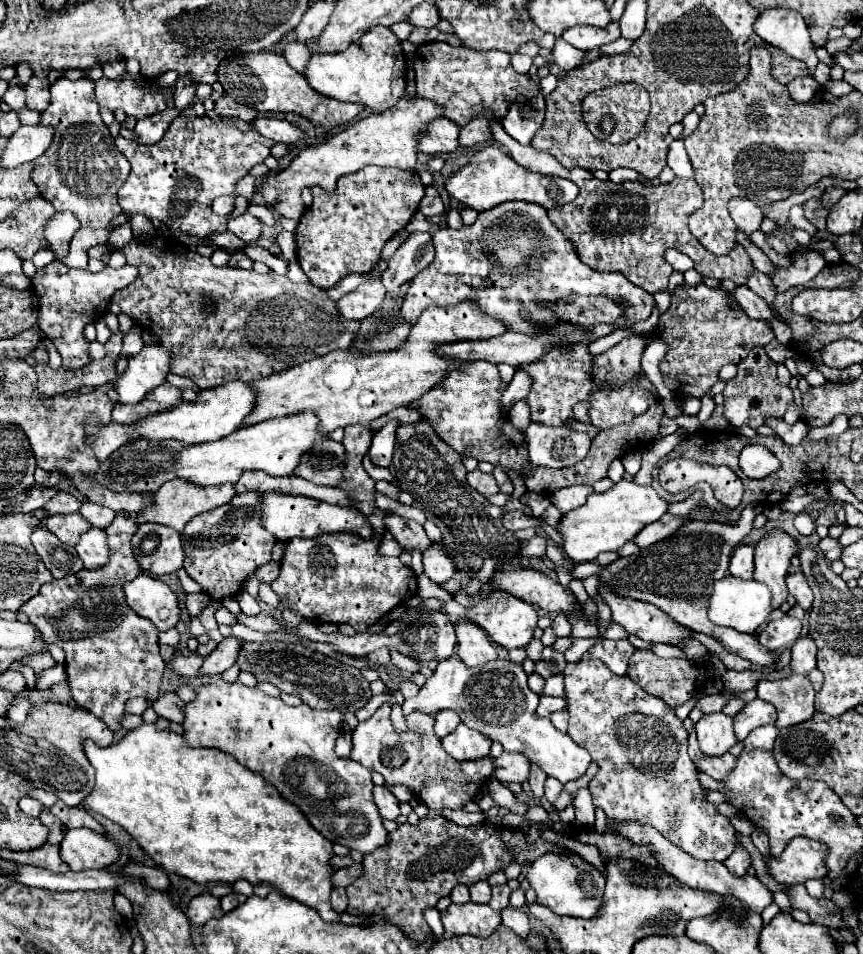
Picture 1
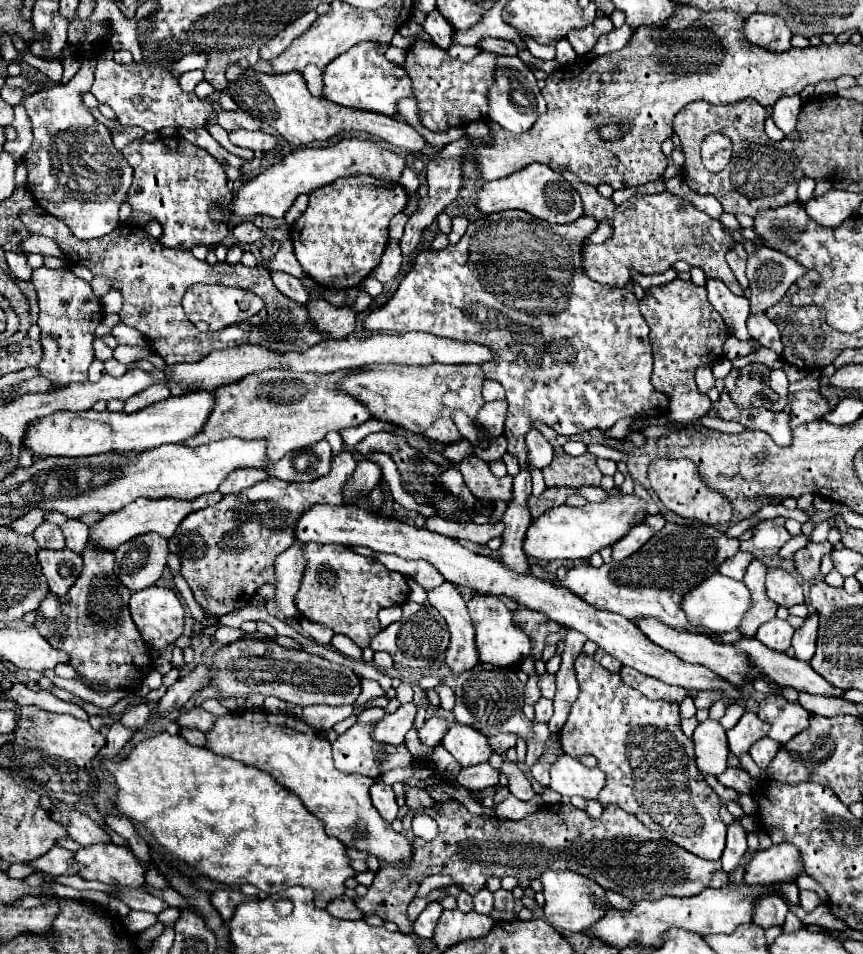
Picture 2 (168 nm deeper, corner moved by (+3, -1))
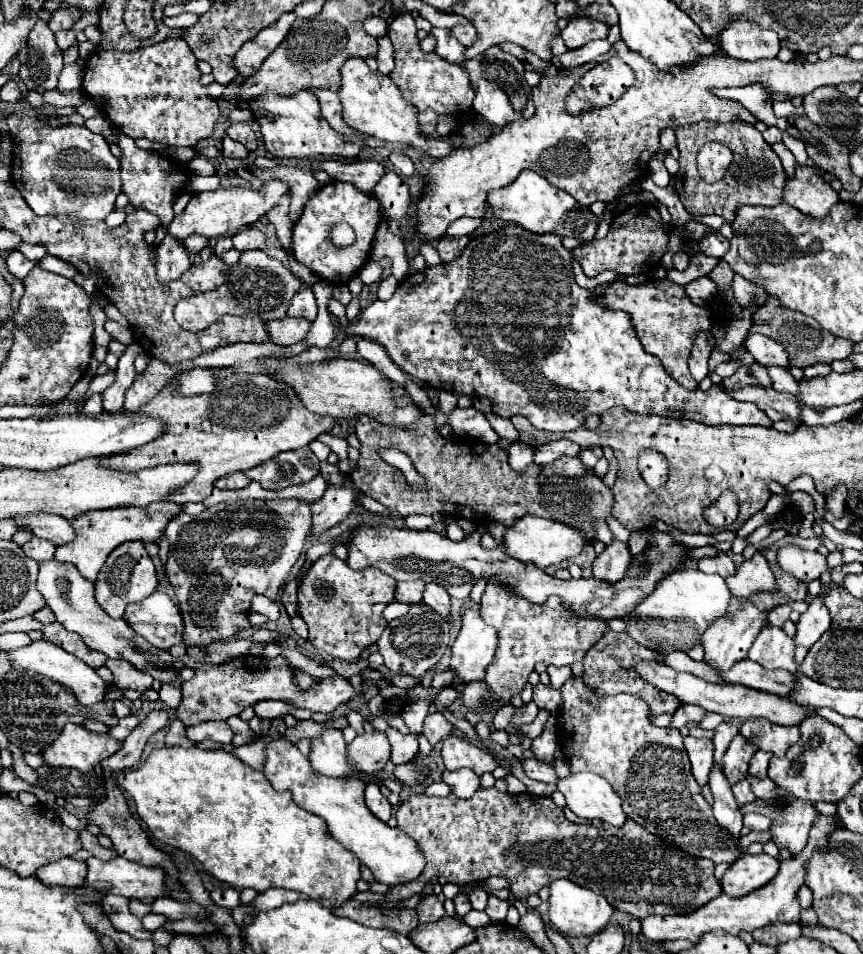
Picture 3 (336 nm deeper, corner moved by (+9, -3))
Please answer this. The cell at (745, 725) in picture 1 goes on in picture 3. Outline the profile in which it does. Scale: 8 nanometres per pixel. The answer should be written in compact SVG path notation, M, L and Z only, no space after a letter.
M736 734L722 758L724 762L724 776L728 778L730 784L736 784L744 778L746 770L748 770L748 762L752 758L752 754L756 752L756 744L750 744L746 738L742 738L742 734Z

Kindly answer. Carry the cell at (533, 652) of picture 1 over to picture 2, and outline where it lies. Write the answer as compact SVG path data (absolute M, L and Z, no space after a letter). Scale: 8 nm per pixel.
M536 672L529 676L525 686L524 702L528 705L534 705L541 697L541 692L538 688L538 680L540 675Z

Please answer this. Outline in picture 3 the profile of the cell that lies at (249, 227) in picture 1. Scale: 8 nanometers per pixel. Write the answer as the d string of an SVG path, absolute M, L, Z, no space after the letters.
M248 228L242 230L242 232L238 232L238 234L234 234L232 240L234 240L234 248L240 250L240 252L244 252L244 250L262 248L266 237L260 230L257 230L256 228Z

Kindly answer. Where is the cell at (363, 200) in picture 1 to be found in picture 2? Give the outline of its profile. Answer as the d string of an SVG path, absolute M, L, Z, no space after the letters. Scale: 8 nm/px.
M338 178L332 184L314 190L302 218L290 228L294 254L306 276L324 288L350 290L380 264L388 242L388 224L392 216L404 210L406 190L399 183L377 178Z

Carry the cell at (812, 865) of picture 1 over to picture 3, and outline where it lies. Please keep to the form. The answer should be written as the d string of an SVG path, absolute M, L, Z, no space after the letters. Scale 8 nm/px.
M768 854L738 858L722 876L722 890L728 896L744 896L764 884L768 884L778 874L780 862Z

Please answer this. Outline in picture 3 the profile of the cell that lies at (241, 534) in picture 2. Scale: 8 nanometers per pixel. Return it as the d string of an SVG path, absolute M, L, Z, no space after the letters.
M248 498L238 502L220 502L212 508L206 508L196 518L182 512L168 524L166 536L170 540L170 552L168 552L166 576L174 586L176 600L182 612L186 646L210 644L214 640L222 640L244 628L250 628L248 612L252 596L256 594L276 596L304 550L312 524L310 506L312 506L310 502L300 498L274 498L270 502Z

